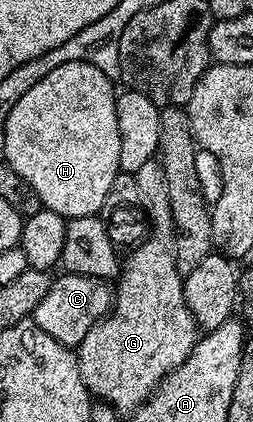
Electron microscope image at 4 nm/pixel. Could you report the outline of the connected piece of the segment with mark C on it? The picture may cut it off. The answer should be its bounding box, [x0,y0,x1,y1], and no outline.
[33,273,113,349]

